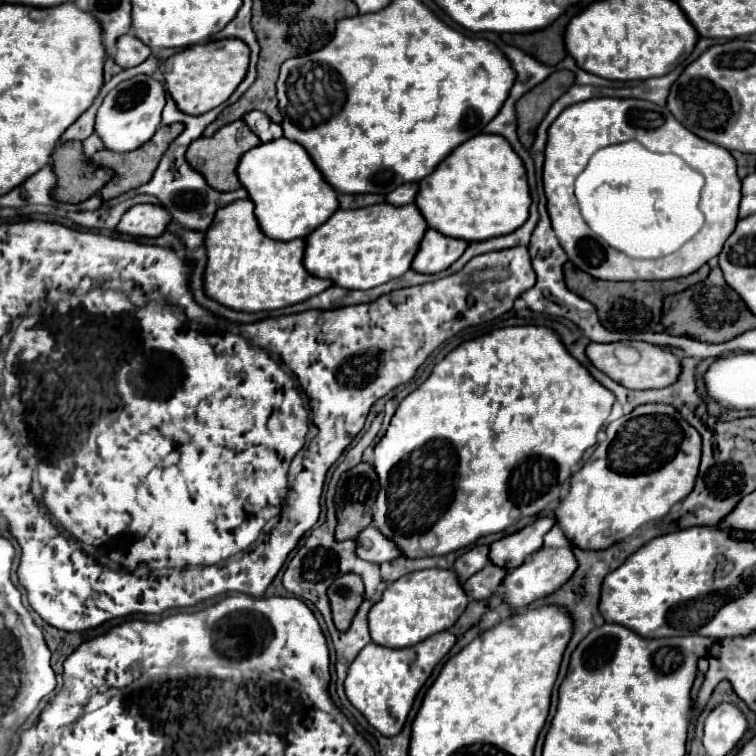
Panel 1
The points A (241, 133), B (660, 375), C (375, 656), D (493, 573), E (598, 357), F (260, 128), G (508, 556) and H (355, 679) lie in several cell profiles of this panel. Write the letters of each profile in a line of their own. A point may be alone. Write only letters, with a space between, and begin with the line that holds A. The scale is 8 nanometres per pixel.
A
B E
C H
D
F
G

